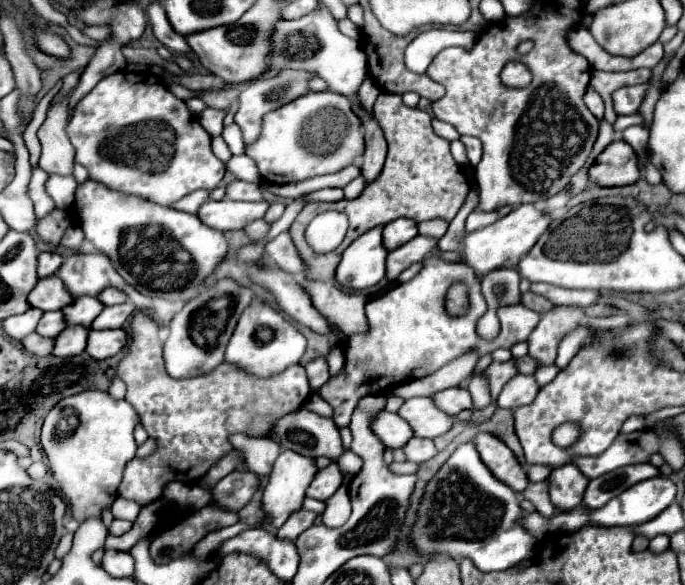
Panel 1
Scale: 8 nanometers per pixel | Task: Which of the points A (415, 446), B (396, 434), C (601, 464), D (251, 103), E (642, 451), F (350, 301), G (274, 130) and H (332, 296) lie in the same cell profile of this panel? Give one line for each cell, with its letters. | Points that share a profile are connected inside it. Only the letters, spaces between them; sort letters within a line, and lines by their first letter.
A
B
C E
D
F H
G

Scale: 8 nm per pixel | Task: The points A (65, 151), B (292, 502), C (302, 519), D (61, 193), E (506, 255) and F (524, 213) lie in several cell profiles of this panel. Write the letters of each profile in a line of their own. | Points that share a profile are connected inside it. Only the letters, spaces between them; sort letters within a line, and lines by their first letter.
A
B
C
D
E F

